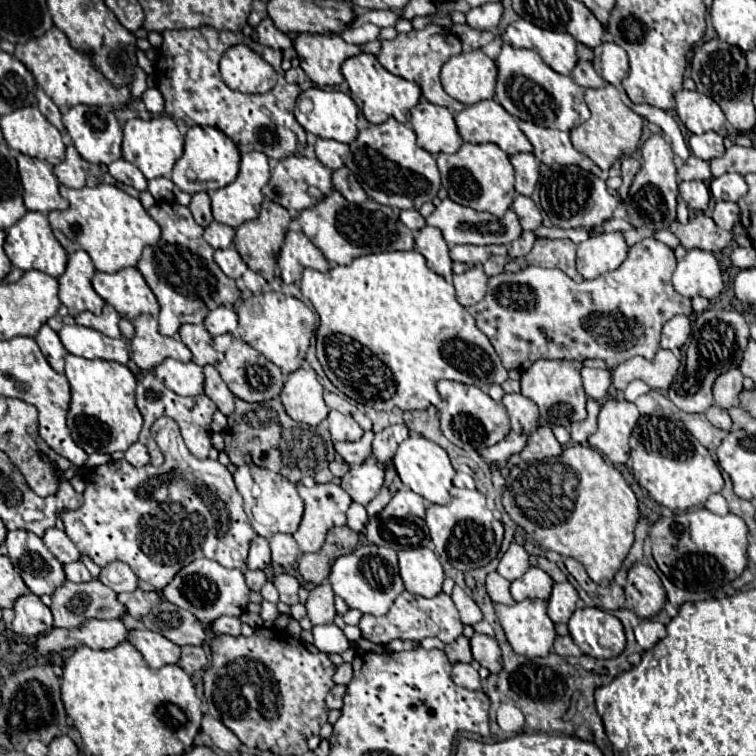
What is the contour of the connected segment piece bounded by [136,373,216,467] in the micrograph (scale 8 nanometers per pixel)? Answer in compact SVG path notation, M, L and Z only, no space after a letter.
M146 373L138 385L136 385L136 405L144 417L144 427L142 427L142 433L140 433L140 443L144 443L148 447L148 453L150 453L150 465L162 465L162 451L158 449L154 437L150 435L150 427L152 423L158 419L158 417L172 417L178 421L180 425L180 431L182 431L182 437L190 449L190 453L196 457L196 459L206 459L208 457L208 451L212 449L212 443L210 443L210 435L212 435L212 429L210 429L210 421L212 421L212 415L216 411L216 405L210 397L206 395L194 395L194 397L180 397L176 395L174 391L166 389L156 377L154 373Z

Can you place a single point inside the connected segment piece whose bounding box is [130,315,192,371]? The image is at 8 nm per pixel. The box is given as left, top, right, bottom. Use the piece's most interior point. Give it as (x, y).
(149, 348)

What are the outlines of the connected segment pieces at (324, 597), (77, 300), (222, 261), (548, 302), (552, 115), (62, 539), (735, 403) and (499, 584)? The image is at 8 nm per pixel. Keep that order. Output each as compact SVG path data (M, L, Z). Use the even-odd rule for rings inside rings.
M322 583L310 591L310 597L306 601L308 619L312 625L328 625L334 623L336 609L334 609L334 591L328 583Z
M76 251L68 255L68 265L66 265L64 275L58 277L58 285L60 285L60 301L70 311L76 311L76 313L102 311L104 301L102 297L98 297L98 293L92 289L92 283L90 283L94 271L96 269L88 253Z
M234 247L218 249L218 251L214 253L214 261L218 263L218 267L220 267L230 279L242 277L242 273L248 269L246 263L242 261L242 257L238 255L238 251L236 251Z
M648 237L634 247L630 247L628 259L606 275L600 275L592 281L572 281L560 269L542 269L526 267L518 273L500 273L488 279L488 293L482 301L468 307L468 313L476 319L476 327L490 339L496 349L502 365L518 371L526 371L538 359L602 359L608 363L608 369L614 369L622 361L640 355L654 357L660 349L660 331L662 325L674 315L692 315L692 303L688 297L682 297L672 287L676 257L674 251L664 243Z
M502 45L502 53L498 55L496 65L496 95L510 115L560 131L570 131L590 117L590 111L584 103L584 89L576 85L570 75L560 75L548 67L538 57L538 53L534 53L534 49L510 49L510 45Z
M56 527L48 529L42 539L60 563L74 563L80 559L80 551L76 549L76 545L68 539L68 535L64 531L60 531Z
M730 369L718 377L714 383L714 401L722 409L740 407L740 393L742 393L742 373L738 369Z
M496 571L488 573L486 577L486 591L494 603L504 603L504 605L514 605L516 601L510 595L510 581L506 581L502 575Z

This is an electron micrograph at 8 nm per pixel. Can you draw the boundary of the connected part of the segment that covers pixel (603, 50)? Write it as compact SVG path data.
M602 43L594 49L594 67L598 75L612 85L620 85L630 69L626 61L626 51L614 43Z

